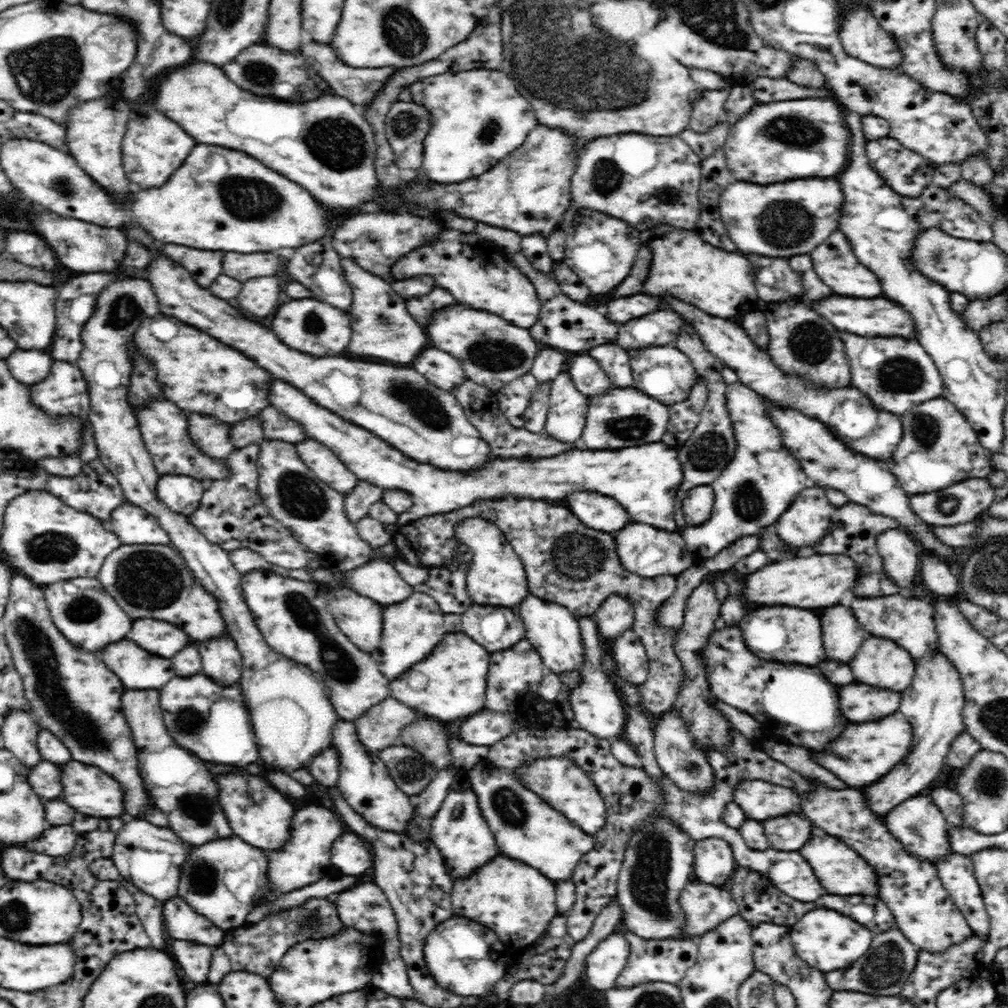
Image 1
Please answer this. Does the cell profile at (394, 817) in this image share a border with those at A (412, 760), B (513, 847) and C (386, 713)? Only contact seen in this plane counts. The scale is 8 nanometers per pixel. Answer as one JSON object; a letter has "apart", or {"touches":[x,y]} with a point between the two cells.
{"A":{"touches":[391,776]},"B":"apart","C":{"touches":[359,740]}}

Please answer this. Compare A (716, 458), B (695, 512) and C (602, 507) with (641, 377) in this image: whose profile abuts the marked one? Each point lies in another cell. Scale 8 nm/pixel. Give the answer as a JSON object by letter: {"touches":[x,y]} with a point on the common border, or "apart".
{"A":{"touches":[688,359]},"B":"apart","C":"apart"}

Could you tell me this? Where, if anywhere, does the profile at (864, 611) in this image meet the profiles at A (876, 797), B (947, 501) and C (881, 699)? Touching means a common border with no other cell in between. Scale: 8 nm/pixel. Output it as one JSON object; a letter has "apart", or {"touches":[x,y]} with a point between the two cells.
{"A":{"touches":[927,656]},"B":"apart","C":"apart"}

